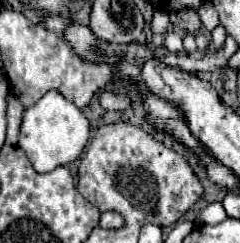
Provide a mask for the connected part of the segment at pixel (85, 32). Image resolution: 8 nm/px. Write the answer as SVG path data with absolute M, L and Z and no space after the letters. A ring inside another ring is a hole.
M69 26L65 30L65 42L73 46L75 54L79 54L83 60L89 60L89 62L97 62L97 52L93 50L97 38L93 36L93 32L87 28L87 26Z

